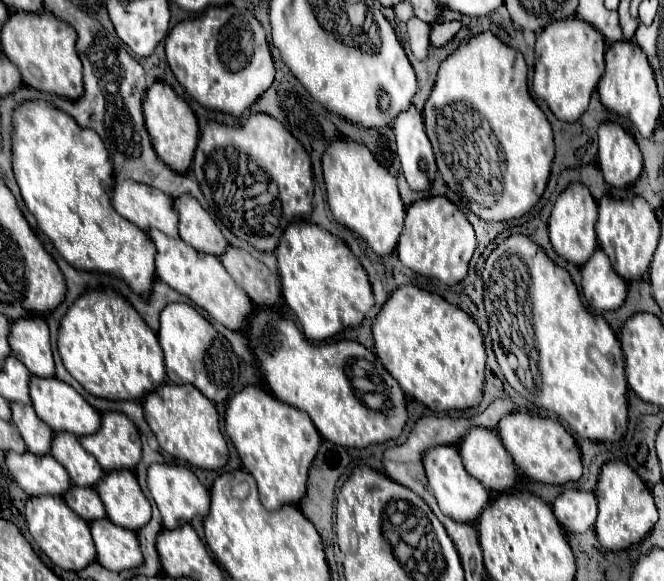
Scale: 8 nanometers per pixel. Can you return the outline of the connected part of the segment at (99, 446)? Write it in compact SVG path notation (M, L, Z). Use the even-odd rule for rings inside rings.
M103 413L101 429L95 435L81 437L79 441L105 471L133 471L141 461L139 431L125 413Z

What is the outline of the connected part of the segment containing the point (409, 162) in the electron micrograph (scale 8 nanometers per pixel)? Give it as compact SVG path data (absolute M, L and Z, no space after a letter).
M411 105L397 117L397 125L393 121L393 131L397 131L397 155L407 185L413 191L427 191L435 181L437 165L421 113Z

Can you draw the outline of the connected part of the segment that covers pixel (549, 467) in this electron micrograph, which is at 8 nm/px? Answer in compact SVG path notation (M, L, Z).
M511 413L507 415L507 419L499 421L497 433L507 451L513 455L521 473L525 473L533 481L547 485L565 485L569 481L577 481L583 473L581 453L575 439L561 423L553 419L543 419L529 413Z

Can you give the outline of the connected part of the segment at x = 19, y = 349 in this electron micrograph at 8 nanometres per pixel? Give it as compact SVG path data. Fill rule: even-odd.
M27 317L13 321L9 345L13 355L31 371L31 375L37 377L55 375L49 327L43 317Z

